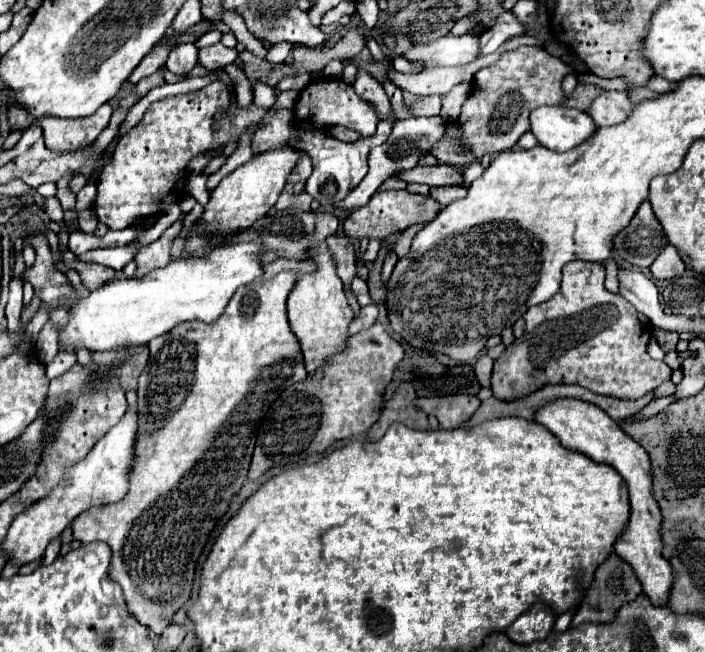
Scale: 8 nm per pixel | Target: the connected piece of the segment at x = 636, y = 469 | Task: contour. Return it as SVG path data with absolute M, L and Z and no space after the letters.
M557 400L549 402L543 408L537 410L535 422L545 424L547 430L551 430L559 442L579 454L585 454L593 462L609 464L613 466L621 478L627 484L629 490L629 502L631 502L631 514L627 520L625 530L615 542L615 552L625 558L637 570L637 578L641 578L643 592L649 596L653 604L667 604L665 594L669 594L669 582L671 582L671 566L661 556L661 536L657 534L657 526L661 522L661 512L657 510L657 502L653 502L651 494L651 478L649 478L649 456L645 450L629 438L615 420L611 420L599 406L587 404L583 400Z

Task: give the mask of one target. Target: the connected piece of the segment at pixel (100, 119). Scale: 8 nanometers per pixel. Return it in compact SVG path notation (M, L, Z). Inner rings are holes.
M103 104L89 118L57 118L45 116L39 120L45 144L55 152L71 152L89 146L105 130L111 118L111 106Z

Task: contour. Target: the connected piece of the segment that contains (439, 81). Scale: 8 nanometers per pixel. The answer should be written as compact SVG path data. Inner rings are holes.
M479 58L469 64L465 70L463 68L427 68L419 74L389 74L389 78L403 90L409 90L417 96L429 96L429 94L445 94L451 90L455 84L463 80L471 80L477 68L481 68Z

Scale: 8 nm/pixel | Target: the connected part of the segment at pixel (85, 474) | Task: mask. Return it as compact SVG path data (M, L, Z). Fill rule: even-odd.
M131 408L125 412L125 416L109 428L95 446L87 452L87 456L63 474L61 482L41 500L33 502L29 508L25 508L11 524L9 534L3 542L3 550L9 554L9 560L15 564L27 564L43 556L47 544L59 536L81 512L85 512L91 506L117 502L123 498L123 494L129 490L129 476L133 462L137 458L135 454L135 442L137 442L137 428L139 418L137 410Z

